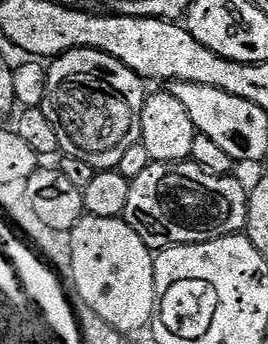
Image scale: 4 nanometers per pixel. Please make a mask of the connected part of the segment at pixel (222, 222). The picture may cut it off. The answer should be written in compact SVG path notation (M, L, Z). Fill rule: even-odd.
M192 161L150 162L149 167L130 182L123 218L150 249L206 243L219 237L240 235L247 221L249 191L233 178L232 174L212 175Z

